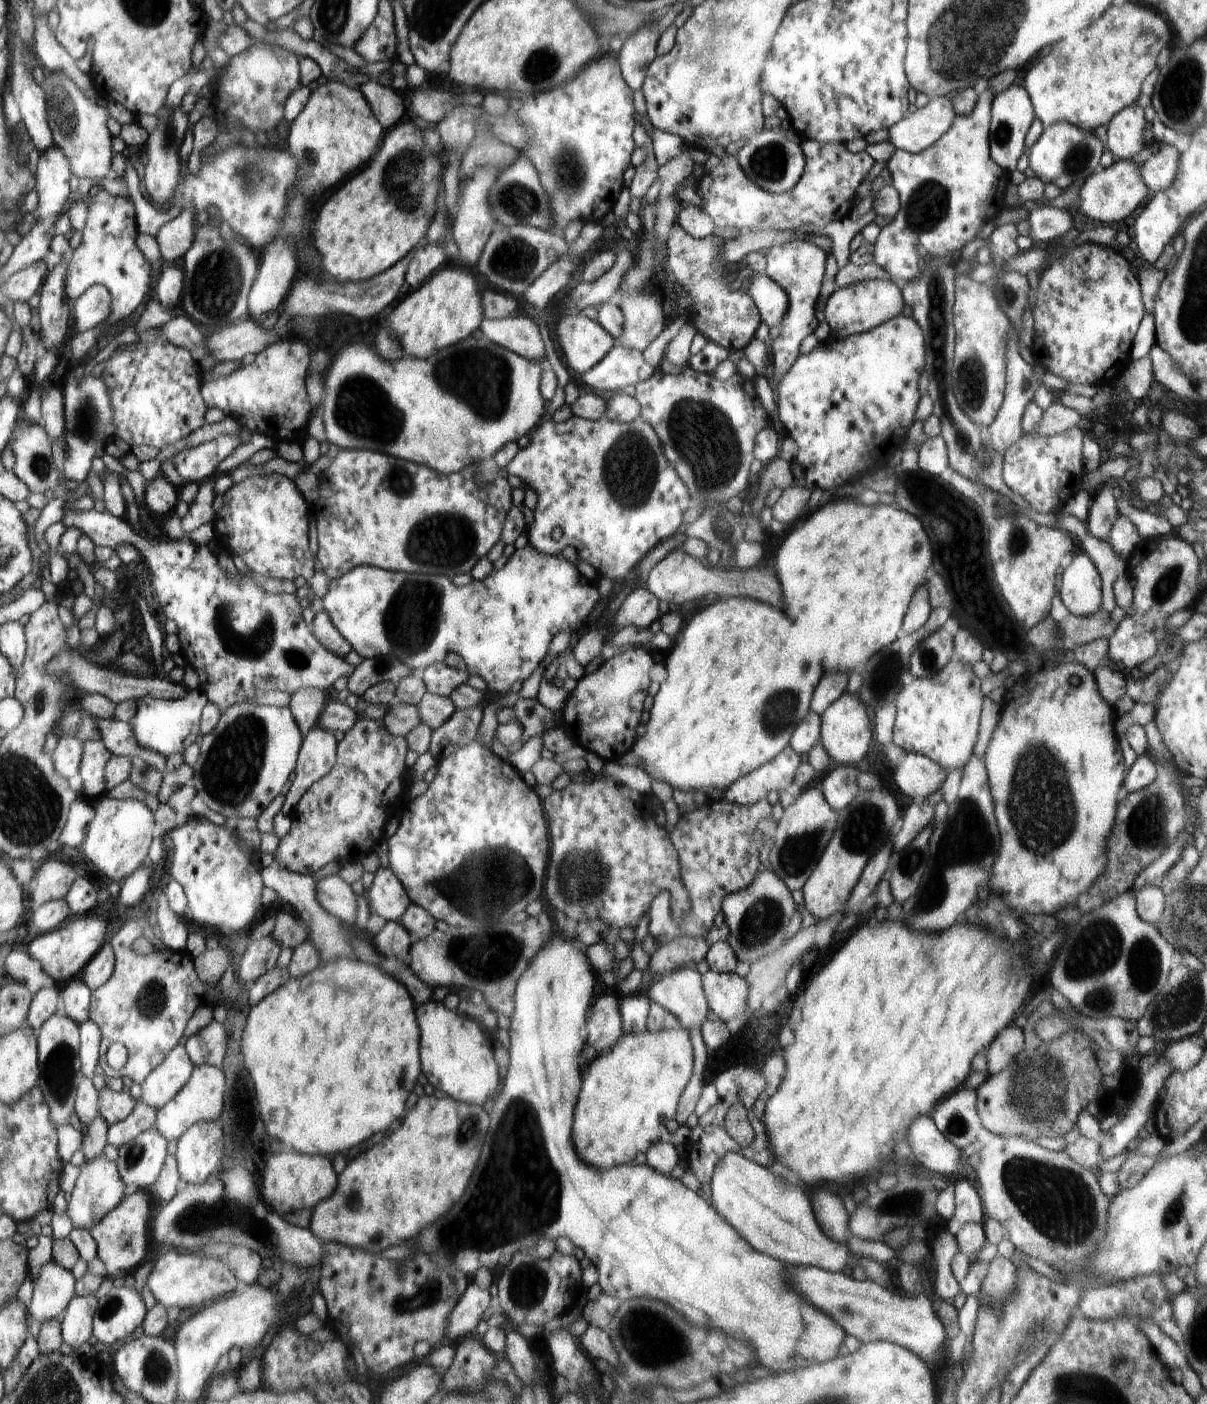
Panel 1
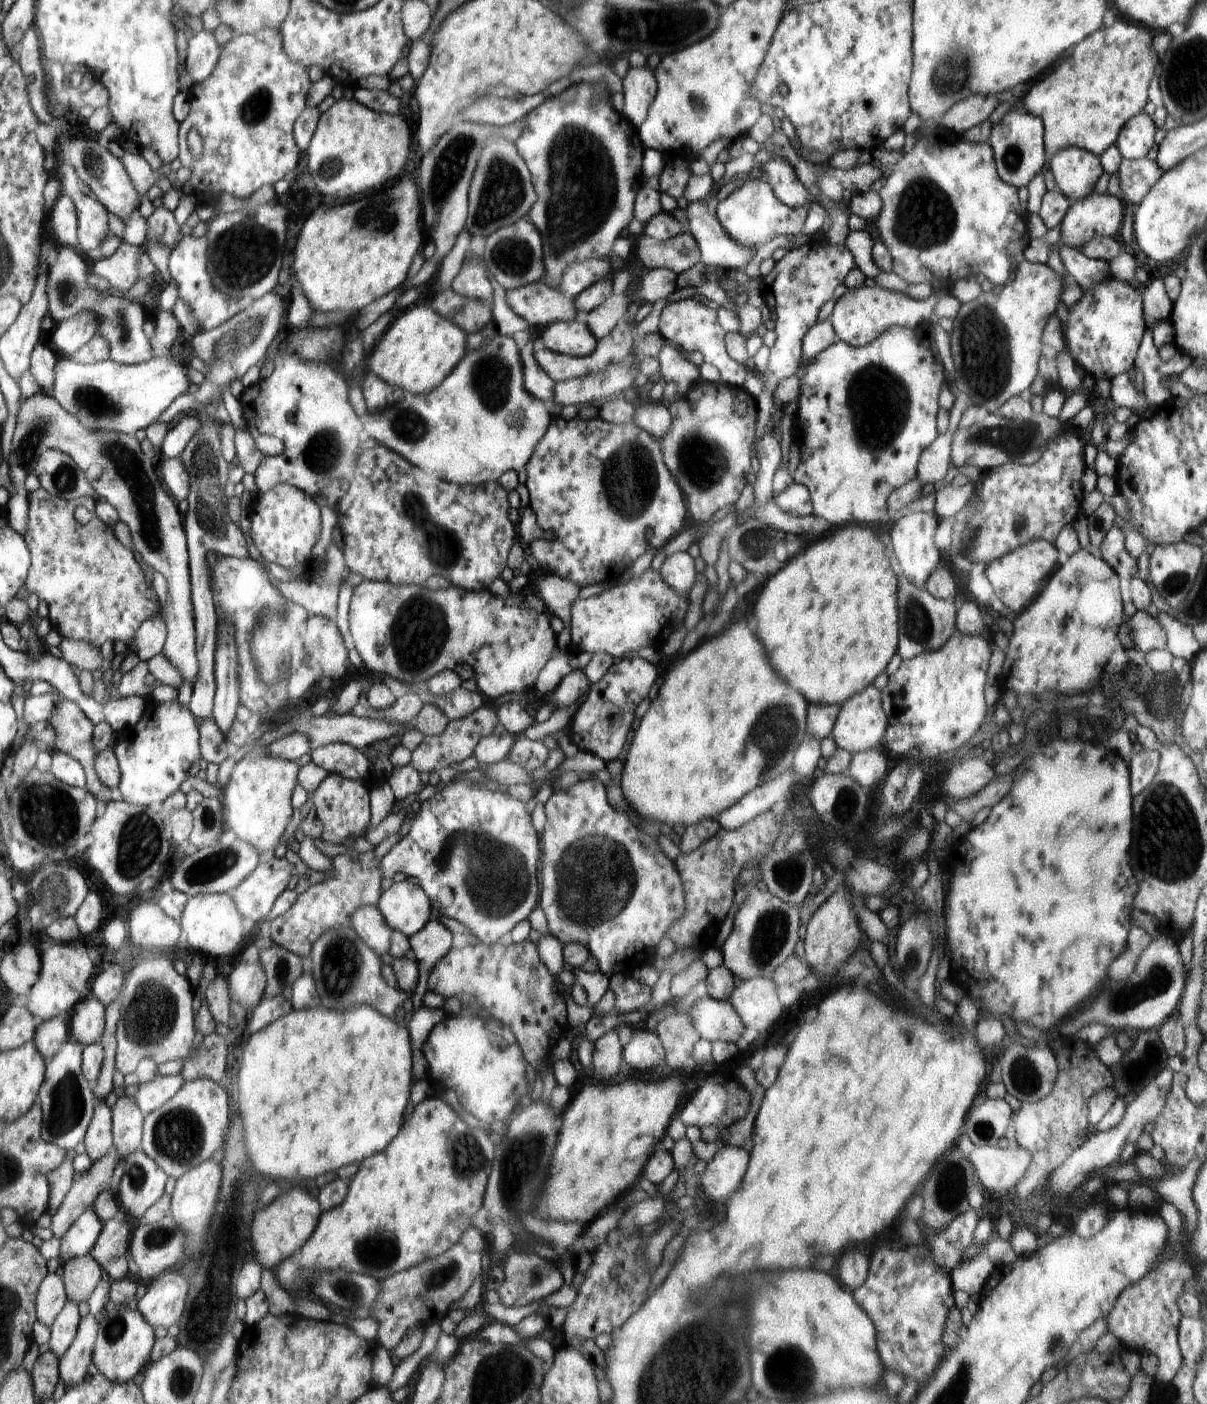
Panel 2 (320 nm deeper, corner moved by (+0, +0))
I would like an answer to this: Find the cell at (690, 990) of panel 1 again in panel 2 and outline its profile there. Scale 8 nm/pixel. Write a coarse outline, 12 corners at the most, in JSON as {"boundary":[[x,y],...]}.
{"boundary":[[701,998],[688,1014],[699,1035],[735,1043],[746,1027],[729,1001]]}

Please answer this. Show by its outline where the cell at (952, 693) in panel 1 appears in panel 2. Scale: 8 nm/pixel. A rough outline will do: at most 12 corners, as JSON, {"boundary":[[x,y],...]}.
{"boundary":[[957,631],[889,676],[884,750],[960,750],[990,646]]}

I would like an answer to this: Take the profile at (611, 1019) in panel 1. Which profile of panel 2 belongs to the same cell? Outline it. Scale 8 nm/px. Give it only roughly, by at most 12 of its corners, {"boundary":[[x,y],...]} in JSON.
{"boundary":[[617,1029],[594,1041],[592,1072],[616,1076],[623,1057]]}

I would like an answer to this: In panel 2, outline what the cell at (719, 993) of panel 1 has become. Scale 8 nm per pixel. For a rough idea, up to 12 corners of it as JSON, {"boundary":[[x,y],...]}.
{"boundary":[[768,977],[741,980],[728,1001],[746,1028],[784,1012]]}

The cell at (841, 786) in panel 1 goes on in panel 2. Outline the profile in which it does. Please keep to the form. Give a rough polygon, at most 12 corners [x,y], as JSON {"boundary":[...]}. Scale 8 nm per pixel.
{"boundary":[[885,750],[851,753],[850,775],[860,786],[883,782]]}

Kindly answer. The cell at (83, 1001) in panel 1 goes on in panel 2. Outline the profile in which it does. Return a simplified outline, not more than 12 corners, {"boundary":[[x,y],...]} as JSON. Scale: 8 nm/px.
{"boundary":[[94,994],[69,1017],[72,1037],[101,1043],[107,1006]]}

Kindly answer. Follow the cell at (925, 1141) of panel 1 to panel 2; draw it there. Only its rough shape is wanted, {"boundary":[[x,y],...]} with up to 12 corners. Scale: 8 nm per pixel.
{"boundary":[[976,1148],[968,1160],[978,1186],[1010,1192],[1029,1169],[1032,1153]]}

